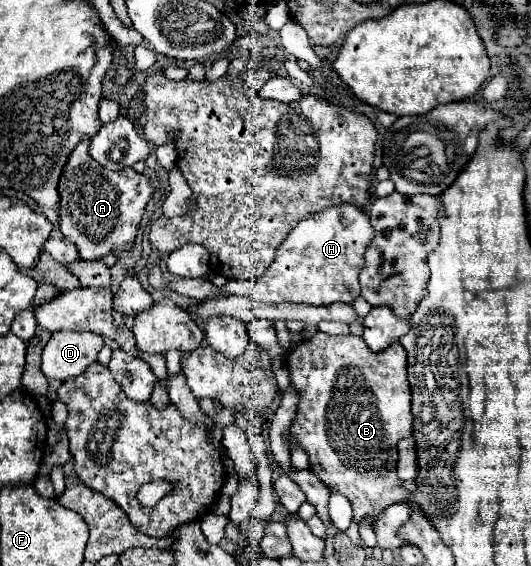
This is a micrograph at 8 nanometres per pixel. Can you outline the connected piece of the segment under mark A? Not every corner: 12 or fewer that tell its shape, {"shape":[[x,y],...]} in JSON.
{"shape":[[70,154],[60,230],[80,258],[132,248],[154,188]]}

